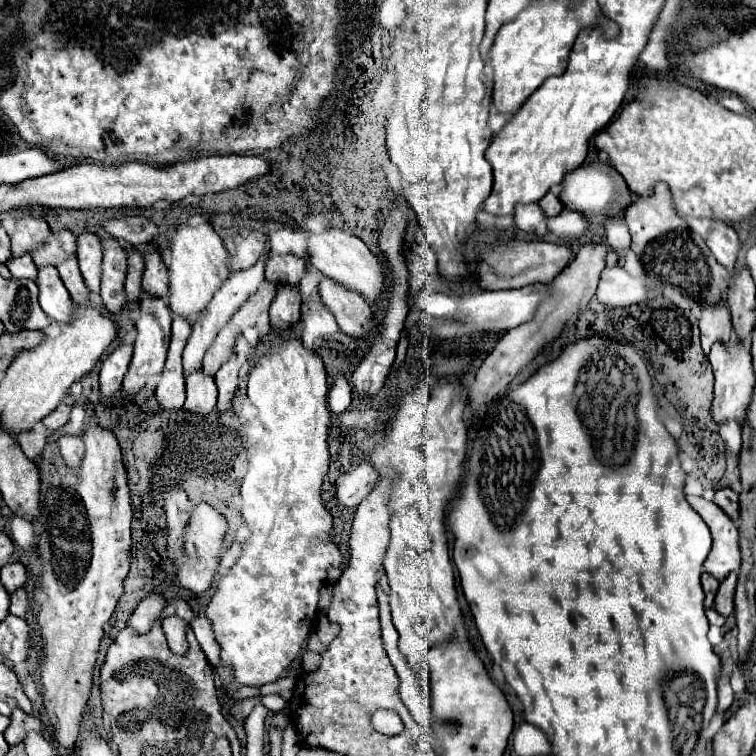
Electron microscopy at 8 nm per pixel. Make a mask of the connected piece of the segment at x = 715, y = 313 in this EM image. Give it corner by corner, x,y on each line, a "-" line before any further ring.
723,300
713,306
701,304
699,328
701,328
701,346
703,346
705,354
709,352
713,342
717,342
717,340
727,342
733,326
731,326
731,314
729,314
727,306
723,304

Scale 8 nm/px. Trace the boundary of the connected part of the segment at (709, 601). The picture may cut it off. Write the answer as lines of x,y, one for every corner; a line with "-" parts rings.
703,572
701,574
701,584
703,584
703,592
705,592
705,608
711,608
713,606
713,598
715,598
717,588
719,588
719,580
715,580
711,574

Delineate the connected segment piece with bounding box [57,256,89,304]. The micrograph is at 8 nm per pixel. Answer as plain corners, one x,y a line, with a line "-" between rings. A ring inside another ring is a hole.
69,256
67,260
59,262
57,264
57,270
59,270
59,276
65,284
65,288
69,290
71,298
77,302
77,304
85,304
87,302
87,294
89,294
89,288
85,286
85,280
79,272
79,264
77,264
77,256

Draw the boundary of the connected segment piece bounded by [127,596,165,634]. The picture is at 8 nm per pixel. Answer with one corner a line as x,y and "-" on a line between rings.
147,596
131,614
129,618
129,626
135,628
139,634
145,634
147,630
151,630
151,626
155,624
155,620
159,618
161,610
165,606
165,598
163,596

